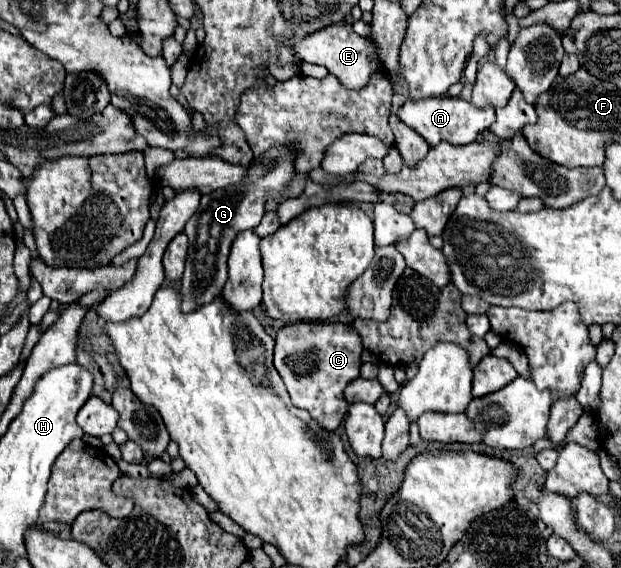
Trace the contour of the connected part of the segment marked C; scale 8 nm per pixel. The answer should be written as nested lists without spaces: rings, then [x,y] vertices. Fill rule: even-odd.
[[[299,322],[285,326],[275,338],[275,368],[285,382],[291,404],[303,408],[325,430],[335,432],[349,408],[343,390],[359,376],[361,336],[341,322]]]

